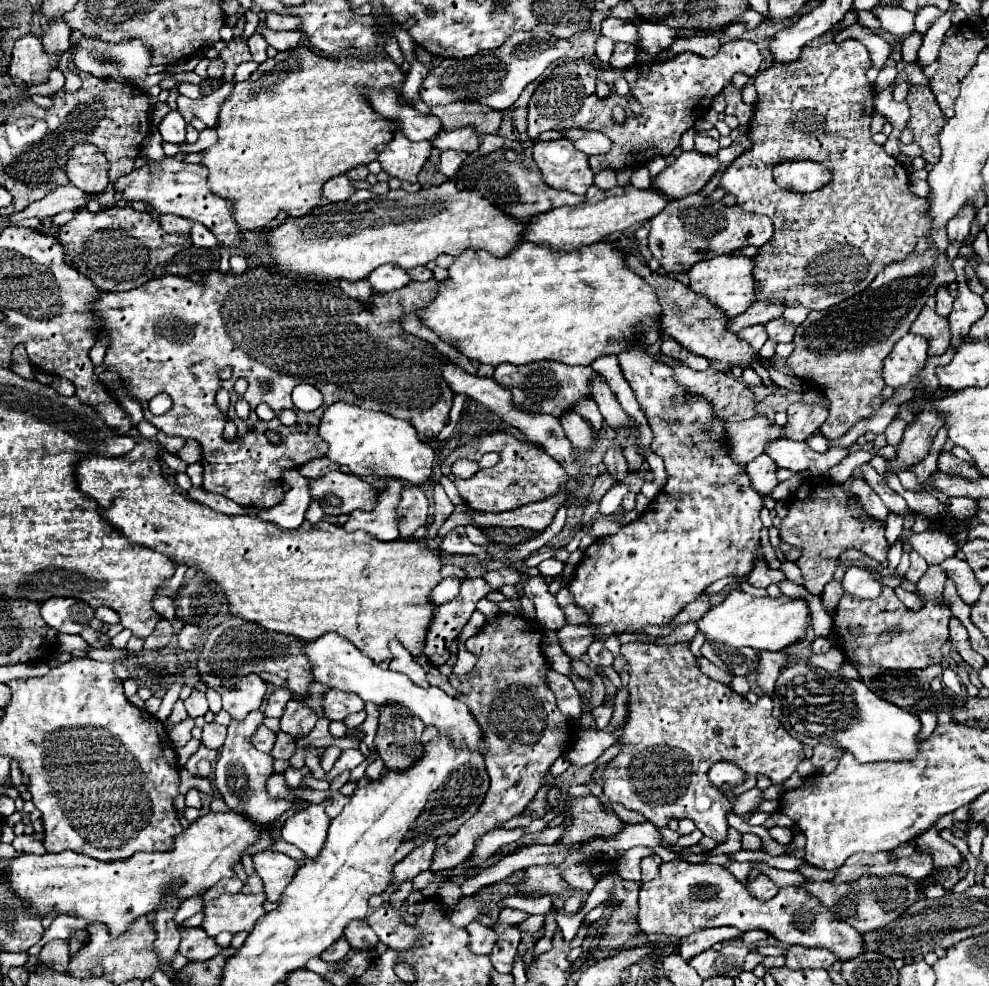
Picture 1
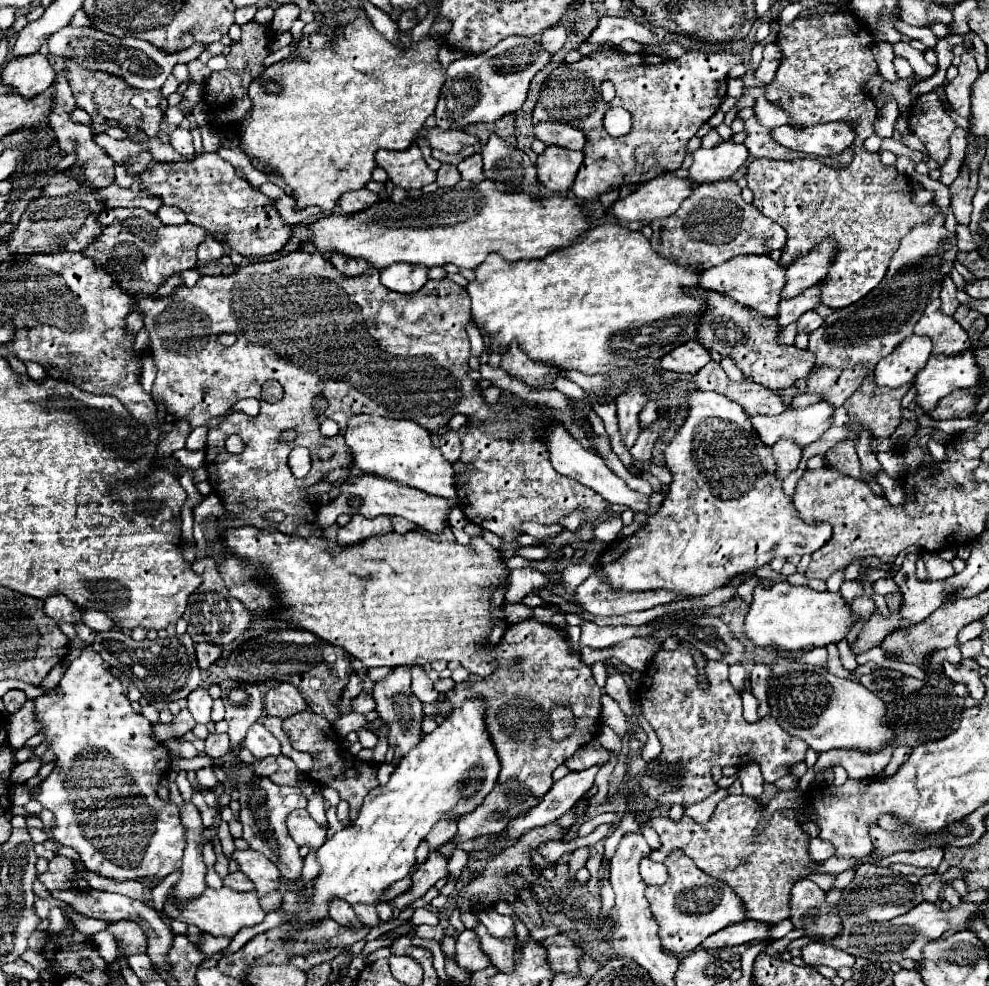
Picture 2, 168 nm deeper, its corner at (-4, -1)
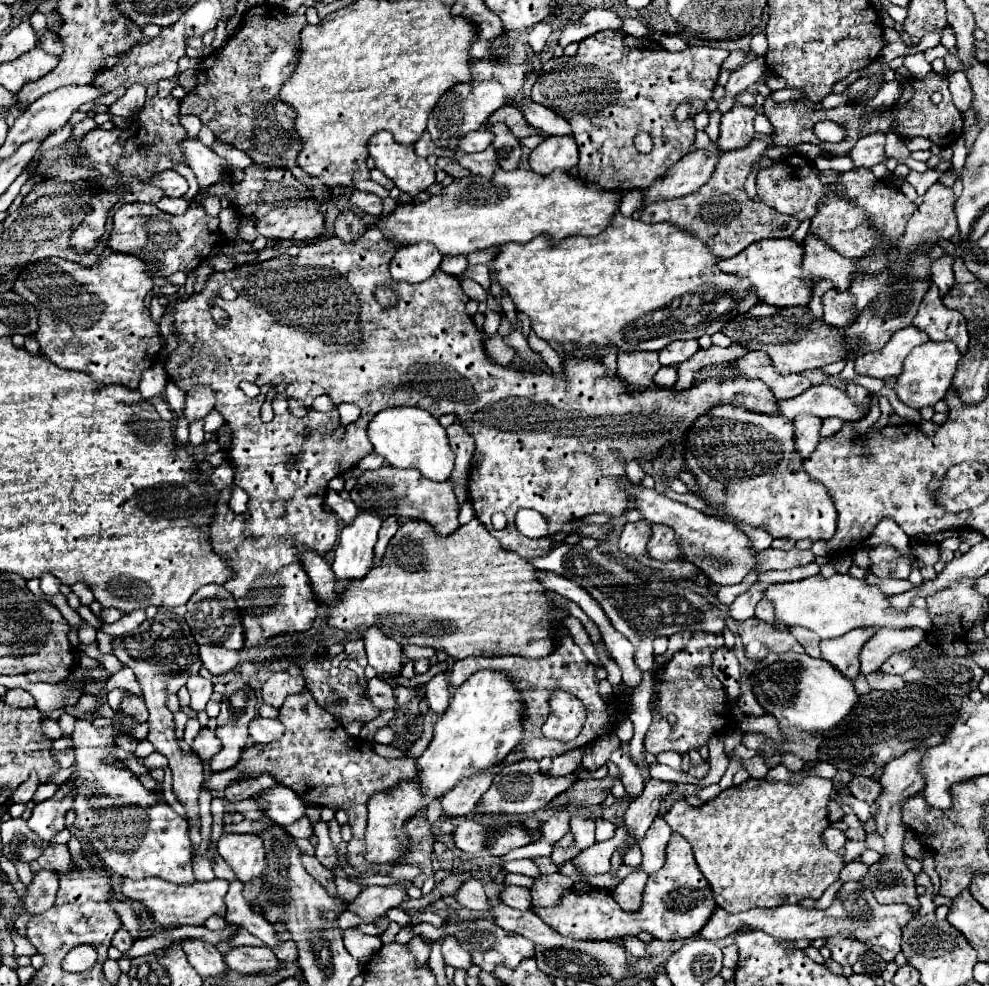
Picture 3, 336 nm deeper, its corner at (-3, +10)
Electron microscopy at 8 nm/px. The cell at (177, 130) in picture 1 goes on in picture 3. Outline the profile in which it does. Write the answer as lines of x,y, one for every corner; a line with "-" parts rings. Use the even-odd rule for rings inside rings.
186,138
182,142
182,148
188,166
198,178
198,192
204,192
204,188
222,182
224,176
228,174
230,170
228,162
220,158
216,152
212,152
210,148
206,148
198,138

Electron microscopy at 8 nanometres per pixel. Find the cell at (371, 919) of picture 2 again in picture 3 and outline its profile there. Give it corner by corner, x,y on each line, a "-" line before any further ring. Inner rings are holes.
336,878
336,896
340,896
342,900
346,900
346,902
356,900
360,890
362,890
362,886
358,886
356,882
346,880
346,878

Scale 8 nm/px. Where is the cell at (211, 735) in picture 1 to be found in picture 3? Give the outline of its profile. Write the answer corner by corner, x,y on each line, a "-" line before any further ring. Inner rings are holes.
202,728
200,734
194,738
194,742
190,744
190,750
192,750
196,756
200,756
202,760
210,760
216,752
220,752
220,748
222,748
220,740
218,740
216,734
214,734
212,730
208,730
208,728

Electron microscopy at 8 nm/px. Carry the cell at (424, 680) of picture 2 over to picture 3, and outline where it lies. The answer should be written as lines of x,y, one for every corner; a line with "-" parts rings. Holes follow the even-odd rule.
440,672
426,684
426,698
428,698
432,712
436,712
438,718
444,716
450,704
450,684
448,684
446,674

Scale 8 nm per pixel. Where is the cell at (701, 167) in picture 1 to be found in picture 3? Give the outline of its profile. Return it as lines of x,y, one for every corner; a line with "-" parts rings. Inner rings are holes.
734,104
728,114
722,114
718,148
722,152
728,152
728,150
746,146
756,134
754,116
756,116
756,110
752,106
744,106
744,104

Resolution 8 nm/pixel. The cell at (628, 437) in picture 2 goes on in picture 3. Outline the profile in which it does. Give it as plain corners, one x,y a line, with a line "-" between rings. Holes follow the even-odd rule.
618,352
618,374
630,388
646,388
652,384
660,362
656,352

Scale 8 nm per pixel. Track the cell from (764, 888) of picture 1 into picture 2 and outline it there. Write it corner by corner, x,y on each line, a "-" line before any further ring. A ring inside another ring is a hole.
727,795
719,801
707,825
697,825
687,815
679,823
673,823
669,817
649,817
645,825
659,833
661,847
645,857
663,863
673,851
683,851
701,871
725,881
741,897
749,919
761,923
783,921
789,917
789,893
793,883
809,875
809,869
805,869
805,865
811,863
807,855
809,837
801,831
797,819
784,817
780,810
773,814
773,821
769,821
761,833
755,833
761,813
763,807
757,799

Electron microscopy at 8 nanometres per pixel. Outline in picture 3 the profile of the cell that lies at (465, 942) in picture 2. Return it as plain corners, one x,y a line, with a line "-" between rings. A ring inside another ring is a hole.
446,936
442,942
442,958
444,958
446,966
464,968
464,970
468,970
472,966
468,952
464,952
462,946
452,936

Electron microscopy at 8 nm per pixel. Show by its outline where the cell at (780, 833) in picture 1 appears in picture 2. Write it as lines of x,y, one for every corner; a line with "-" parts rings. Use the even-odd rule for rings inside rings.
809,839
807,843
807,851
811,855
813,861
825,861
833,855
833,845
821,841
821,839

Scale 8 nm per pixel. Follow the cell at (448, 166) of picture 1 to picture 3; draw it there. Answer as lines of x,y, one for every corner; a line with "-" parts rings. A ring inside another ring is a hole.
488,148
484,152
476,152
476,154
464,154
458,158
458,162
464,168
468,168
472,174
480,174
486,178
492,176
496,172
496,168
500,168
494,148

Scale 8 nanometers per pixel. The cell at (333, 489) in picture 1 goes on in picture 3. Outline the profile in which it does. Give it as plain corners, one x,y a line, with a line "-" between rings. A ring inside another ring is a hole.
382,466
374,472
364,472
358,484
350,492
352,502
364,510
374,512
382,520
396,516
400,520
424,520
430,522
438,534
452,534
460,526
458,514
460,506
450,482
432,482
424,478
418,470
402,470
394,466

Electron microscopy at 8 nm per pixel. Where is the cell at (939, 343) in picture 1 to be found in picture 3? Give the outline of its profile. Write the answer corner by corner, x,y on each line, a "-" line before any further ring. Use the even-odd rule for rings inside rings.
930,284
912,326
926,332
934,342
952,340
960,354
966,354
968,350
968,328
964,316
942,304
942,296
934,284

